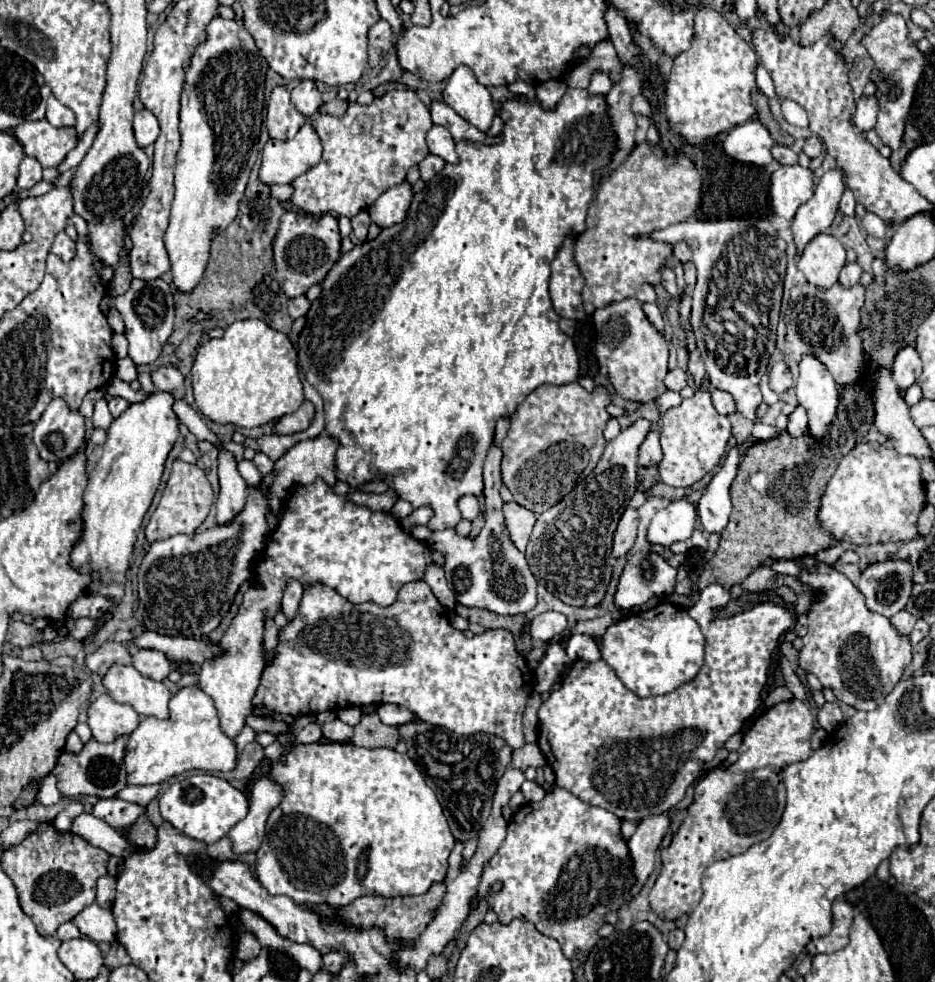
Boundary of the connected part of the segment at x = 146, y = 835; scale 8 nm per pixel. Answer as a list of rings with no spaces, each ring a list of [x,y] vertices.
[[[141,816],[135,822],[135,826],[133,826],[131,834],[129,834],[129,842],[139,850],[153,848],[153,844],[157,842],[157,828],[147,820],[147,816]]]

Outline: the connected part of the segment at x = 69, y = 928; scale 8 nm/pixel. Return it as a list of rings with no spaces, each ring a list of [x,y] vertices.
[[[65,922],[65,924],[61,924],[61,926],[57,928],[55,936],[57,936],[59,940],[73,940],[73,938],[79,938],[81,932],[79,932],[79,928],[77,928],[73,922]]]

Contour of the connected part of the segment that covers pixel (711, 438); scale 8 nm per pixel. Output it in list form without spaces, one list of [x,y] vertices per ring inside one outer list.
[[[685,290],[679,296],[679,316],[681,316],[681,328],[685,332],[685,344],[687,344],[687,372],[695,382],[695,394],[687,400],[683,400],[679,406],[665,412],[661,420],[661,448],[663,448],[663,460],[659,462],[659,474],[661,482],[669,486],[693,486],[699,482],[711,468],[719,462],[719,458],[725,452],[727,440],[731,436],[731,422],[727,416],[721,416],[713,404],[711,404],[711,392],[703,388],[705,378],[705,366],[701,364],[695,336],[691,332],[689,316],[691,314],[691,294]]]

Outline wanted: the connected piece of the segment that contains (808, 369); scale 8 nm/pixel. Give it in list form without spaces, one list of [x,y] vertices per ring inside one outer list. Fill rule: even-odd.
[[[801,356],[797,378],[797,400],[807,410],[809,434],[821,442],[837,416],[839,388],[831,372],[815,358]]]

